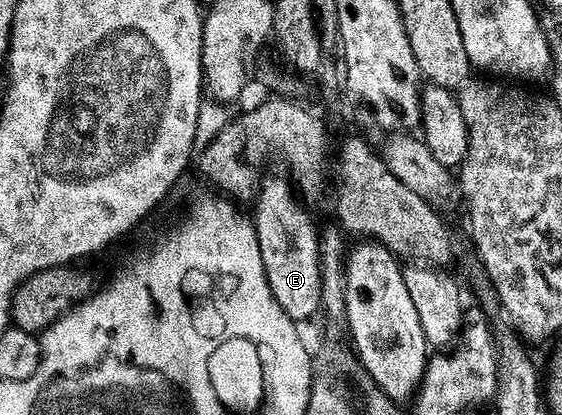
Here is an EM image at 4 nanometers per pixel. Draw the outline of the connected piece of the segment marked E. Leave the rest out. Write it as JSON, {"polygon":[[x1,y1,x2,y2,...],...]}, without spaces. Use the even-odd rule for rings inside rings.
{"polygon":[[275,175,272,179,267,177,260,182,258,192,253,199,253,205,255,205,253,222,271,296,277,301,277,305,281,305,281,309,287,313,287,316,294,321,301,321,301,319,311,319,315,314,318,316,321,311,321,264,319,264,321,231,320,228,315,228,310,213,299,204,300,196,296,188,286,178,284,179]]}

